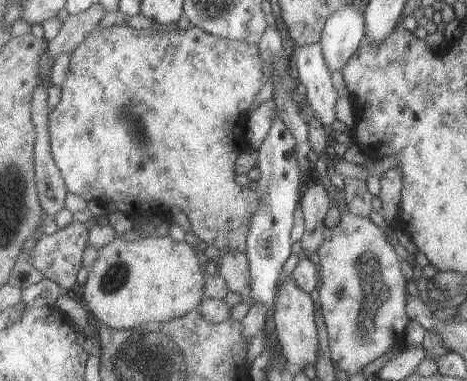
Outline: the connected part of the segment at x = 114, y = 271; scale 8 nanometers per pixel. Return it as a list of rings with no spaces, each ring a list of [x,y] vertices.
[[[120,207],[108,215],[108,224],[120,237],[100,248],[100,257],[88,269],[87,282],[78,290],[96,324],[118,330],[133,329],[154,321],[158,324],[174,321],[190,311],[200,310],[202,301],[206,301],[209,277],[202,273],[197,247],[176,241],[169,234],[122,239],[122,234],[132,231],[131,218]]]

